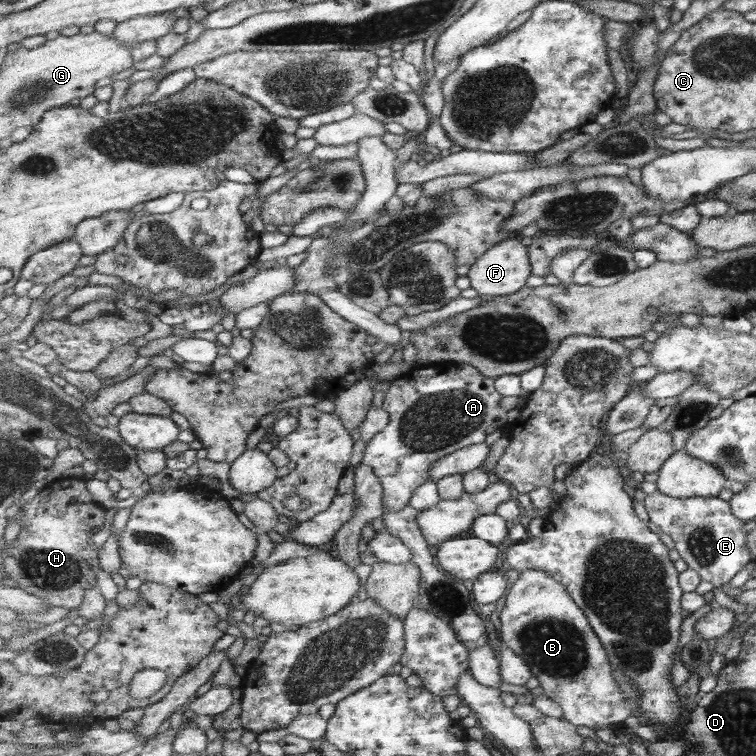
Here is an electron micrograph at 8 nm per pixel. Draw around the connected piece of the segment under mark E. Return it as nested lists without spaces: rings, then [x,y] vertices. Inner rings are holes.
[[[657,490],[647,495],[643,504],[650,521],[672,538],[674,549],[688,568],[697,571],[702,580],[712,583],[715,587],[729,584],[749,562],[753,561],[754,557],[746,545],[749,533],[741,530],[742,525],[745,528],[746,522],[742,522],[733,514],[729,502],[717,497],[673,498]]]

